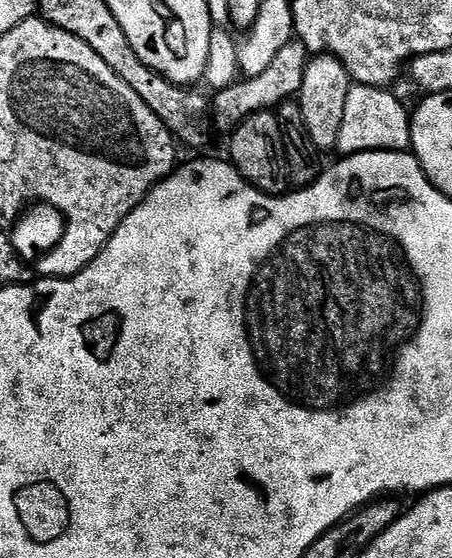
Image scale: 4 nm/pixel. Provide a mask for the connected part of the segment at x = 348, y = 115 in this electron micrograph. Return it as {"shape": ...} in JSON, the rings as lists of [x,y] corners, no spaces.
{"shape":[[[351,84],[348,103],[344,107],[343,122],[340,123],[337,152],[342,155],[367,153],[381,149],[410,149],[411,114],[390,94],[389,88],[377,89],[371,85]]]}

